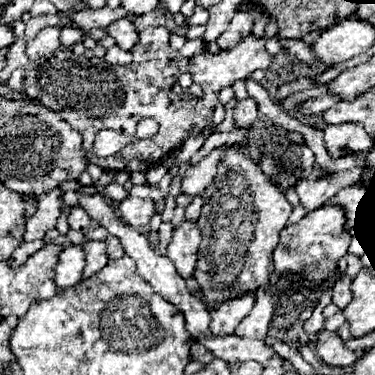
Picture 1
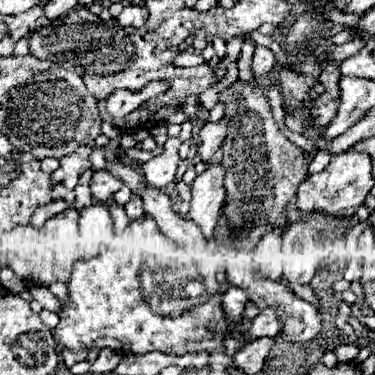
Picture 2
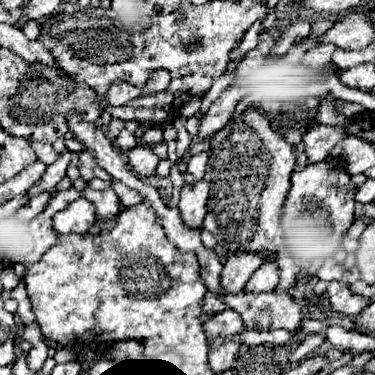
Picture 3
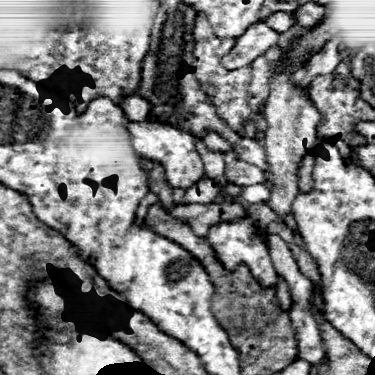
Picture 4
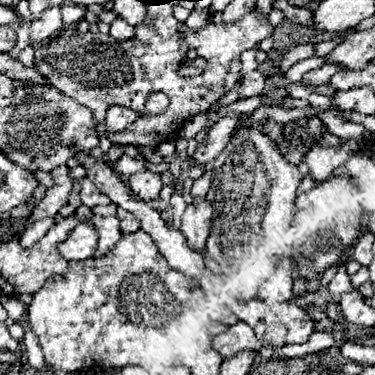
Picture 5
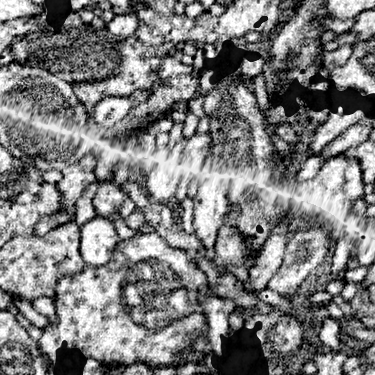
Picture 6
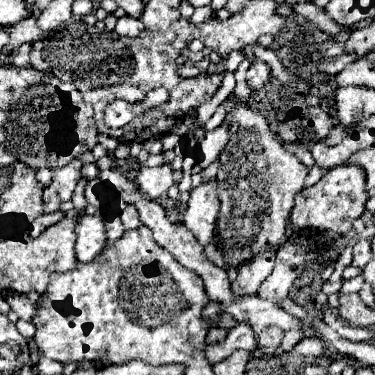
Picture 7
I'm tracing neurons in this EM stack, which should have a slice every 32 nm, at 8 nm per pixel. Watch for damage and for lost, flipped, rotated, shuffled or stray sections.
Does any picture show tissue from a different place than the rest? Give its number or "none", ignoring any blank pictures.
4

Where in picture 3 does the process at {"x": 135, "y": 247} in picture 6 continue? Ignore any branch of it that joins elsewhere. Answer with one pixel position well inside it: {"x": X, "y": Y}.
{"x": 93, "y": 289}

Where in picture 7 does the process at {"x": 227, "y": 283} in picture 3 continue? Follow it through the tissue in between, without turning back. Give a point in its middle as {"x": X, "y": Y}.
{"x": 251, "y": 274}

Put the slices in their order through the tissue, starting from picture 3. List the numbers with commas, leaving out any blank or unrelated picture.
3, 5, 1, 7, 2, 6

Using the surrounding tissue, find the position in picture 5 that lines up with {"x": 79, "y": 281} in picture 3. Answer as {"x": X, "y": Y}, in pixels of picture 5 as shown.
{"x": 82, "y": 307}

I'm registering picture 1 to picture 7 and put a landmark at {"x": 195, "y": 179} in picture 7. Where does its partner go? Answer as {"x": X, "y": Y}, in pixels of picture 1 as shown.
{"x": 179, "y": 211}

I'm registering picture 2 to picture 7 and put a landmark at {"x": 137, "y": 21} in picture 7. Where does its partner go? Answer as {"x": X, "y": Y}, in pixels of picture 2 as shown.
{"x": 141, "y": 10}

